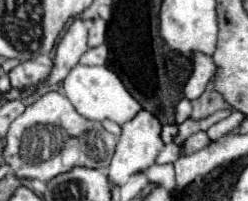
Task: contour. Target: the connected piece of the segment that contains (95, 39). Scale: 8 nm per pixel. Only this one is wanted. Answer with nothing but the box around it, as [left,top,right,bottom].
[89,18,107,46]

